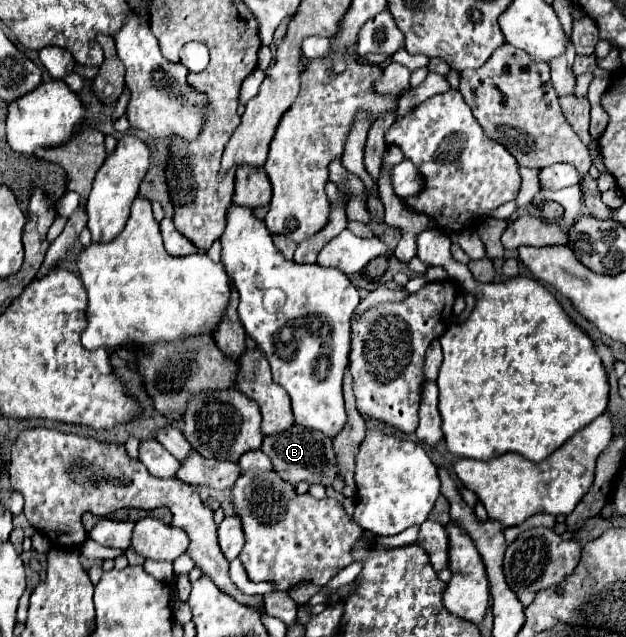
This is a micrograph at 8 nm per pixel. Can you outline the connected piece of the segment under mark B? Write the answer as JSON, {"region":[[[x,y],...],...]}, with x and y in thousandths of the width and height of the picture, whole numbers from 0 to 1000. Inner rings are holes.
{"region":[[[466,669],[457,678],[425,684],[419,697],[419,710],[435,722],[438,741],[460,760],[473,763],[479,757],[498,760],[514,760],[518,766],[527,763],[527,754],[540,747],[540,725],[537,725],[537,710],[530,703],[530,688],[521,684],[518,678],[505,678],[495,672],[482,669]]]}

